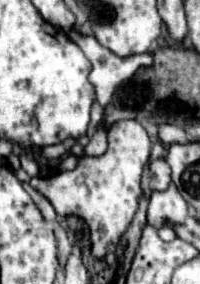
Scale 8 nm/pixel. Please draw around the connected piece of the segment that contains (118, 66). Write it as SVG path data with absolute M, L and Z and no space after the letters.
M76 28L68 32L68 38L80 46L80 50L88 56L92 62L92 72L90 72L90 82L96 88L96 98L100 106L106 106L114 94L114 90L130 80L142 66L152 66L154 56L152 52L136 54L134 62L126 62L124 58L118 58L110 50L106 50L102 44L98 44L96 38L92 36L82 36Z

